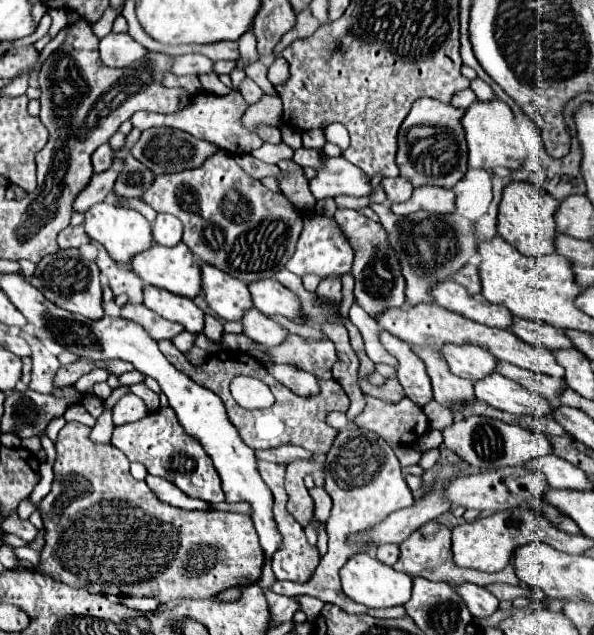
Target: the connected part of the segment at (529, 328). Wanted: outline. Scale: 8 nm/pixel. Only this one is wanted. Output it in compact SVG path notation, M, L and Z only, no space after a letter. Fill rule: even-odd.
M514 317L512 323L512 333L518 335L520 339L524 339L526 343L532 345L542 345L546 349L572 349L574 343L564 335L564 331L556 331L550 325L542 325L536 321L524 321L520 317Z

